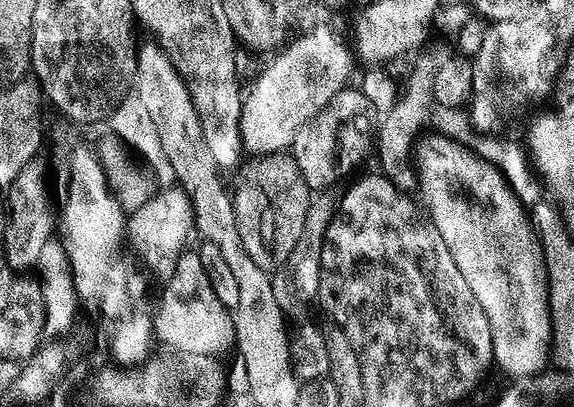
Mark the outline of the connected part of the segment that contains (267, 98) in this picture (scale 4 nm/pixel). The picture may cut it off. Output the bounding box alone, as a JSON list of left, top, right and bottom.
[239,19,348,157]

